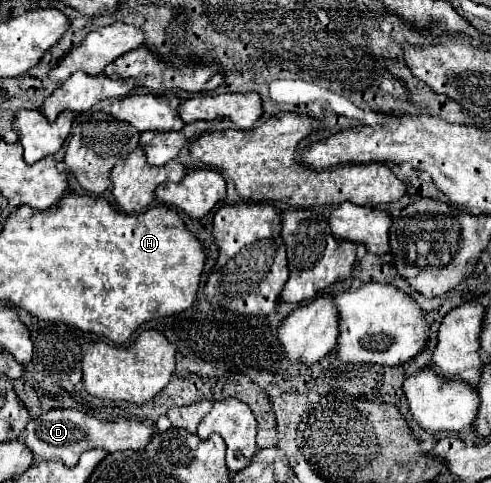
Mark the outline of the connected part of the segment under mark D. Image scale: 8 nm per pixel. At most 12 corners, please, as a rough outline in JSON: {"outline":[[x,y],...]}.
{"outline":[[74,408],[32,418],[34,460],[74,466],[82,452],[142,450],[152,420],[102,422]]}

